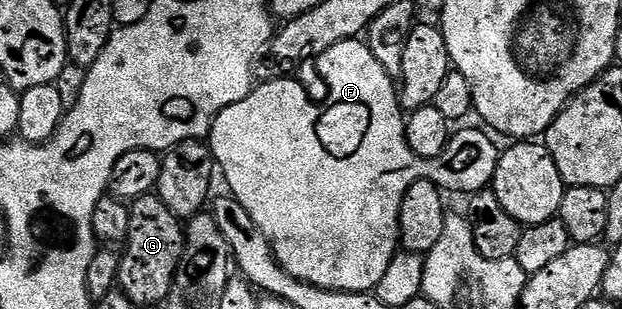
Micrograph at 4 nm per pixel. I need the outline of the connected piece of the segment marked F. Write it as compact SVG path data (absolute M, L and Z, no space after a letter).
M360 37L348 38L339 44L331 44L331 48L327 48L317 57L316 66L317 74L321 77L322 84L325 85L325 99L322 102L316 102L309 95L308 88L303 83L296 82L296 77L282 76L262 81L260 84L254 85L252 92L246 98L223 108L223 112L219 112L219 116L213 121L213 126L209 130L207 145L213 154L220 177L222 174L226 184L229 185L228 193L236 202L243 204L243 208L247 208L247 216L251 216L251 220L255 220L259 232L263 232L263 236L267 236L269 246L277 257L277 262L287 273L307 284L315 284L319 288L328 290L373 292L376 291L379 280L383 280L383 272L387 272L391 260L396 258L399 253L400 204L403 202L404 193L416 181L425 180L431 181L443 192L448 193L449 191L472 196L478 190L486 189L492 183L499 157L499 146L496 146L488 138L490 135L484 129L481 131L467 128L458 133L457 131L452 133L447 146L438 156L415 156L415 152L411 152L405 139L406 115L401 109L399 90L395 85L395 79L387 73L383 64L379 64L379 60L375 60L375 52L371 52L368 41L362 40Z

